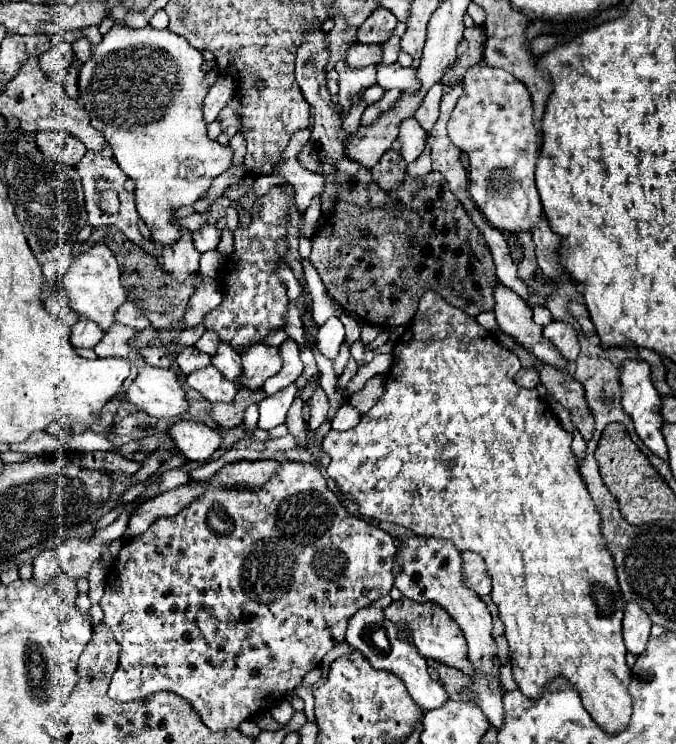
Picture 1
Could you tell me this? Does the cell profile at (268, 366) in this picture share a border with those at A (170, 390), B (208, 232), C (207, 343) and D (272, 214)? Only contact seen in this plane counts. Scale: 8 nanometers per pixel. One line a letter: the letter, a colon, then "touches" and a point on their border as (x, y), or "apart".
A: apart
B: apart
C: apart
D: touches (250, 344)

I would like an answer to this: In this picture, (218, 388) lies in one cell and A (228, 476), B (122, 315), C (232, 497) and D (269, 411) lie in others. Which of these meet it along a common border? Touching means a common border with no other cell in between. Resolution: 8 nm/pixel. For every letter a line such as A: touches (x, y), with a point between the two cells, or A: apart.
A: apart
B: apart
C: apart
D: apart

